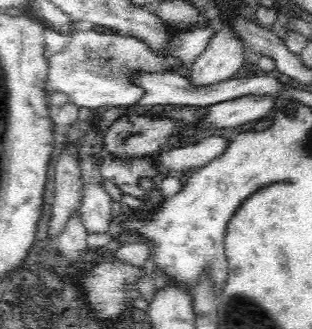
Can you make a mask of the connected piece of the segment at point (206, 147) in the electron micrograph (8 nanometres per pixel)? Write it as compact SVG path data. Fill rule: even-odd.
M215 134L184 147L172 146L168 151L160 148L155 153L155 160L158 165L162 164L169 171L175 170L182 173L200 168L219 157L226 150L229 142L224 135Z

